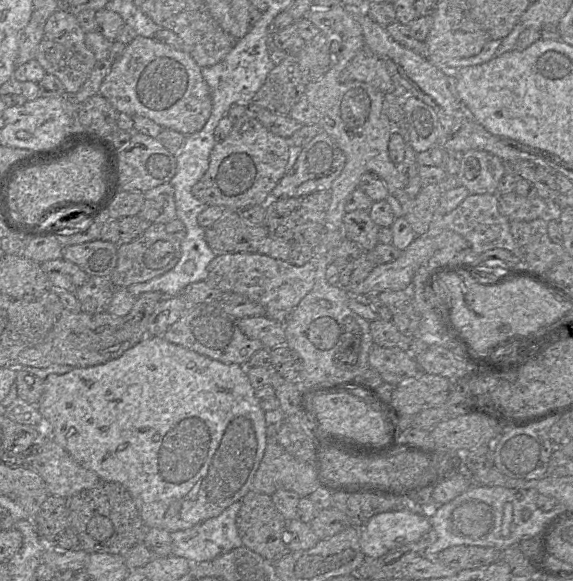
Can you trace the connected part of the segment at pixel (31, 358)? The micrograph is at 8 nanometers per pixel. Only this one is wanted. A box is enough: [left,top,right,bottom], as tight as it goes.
[17,291,165,368]

